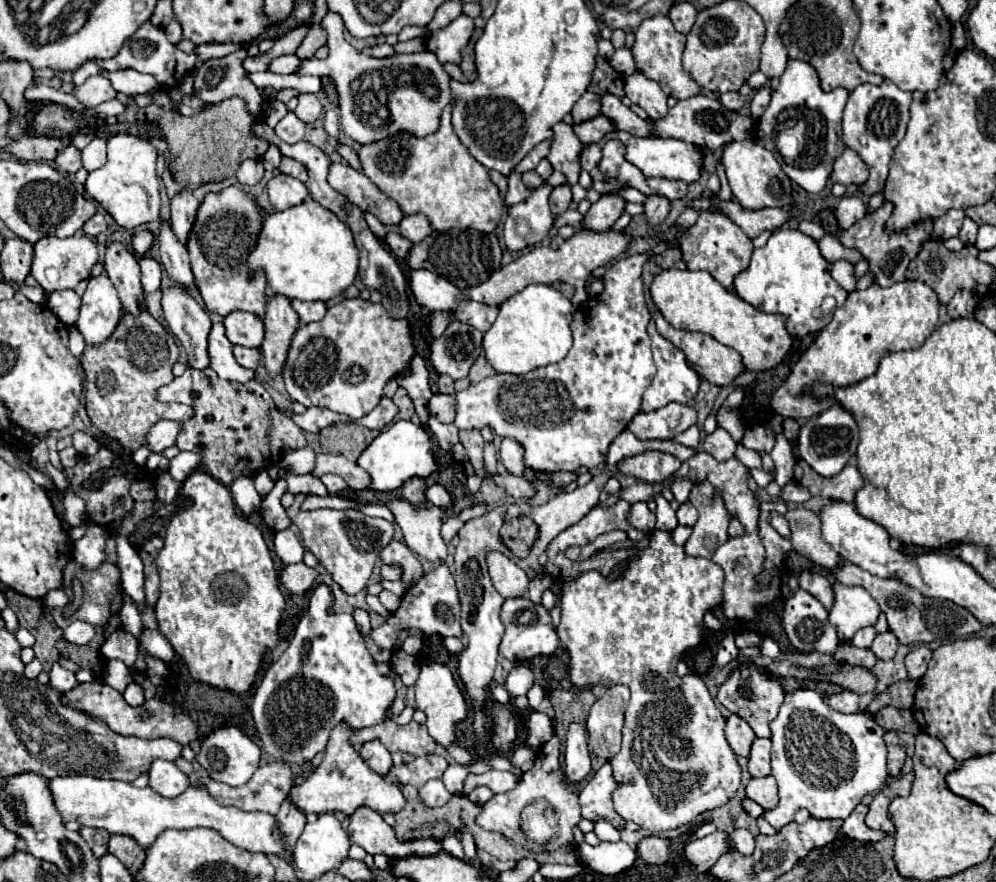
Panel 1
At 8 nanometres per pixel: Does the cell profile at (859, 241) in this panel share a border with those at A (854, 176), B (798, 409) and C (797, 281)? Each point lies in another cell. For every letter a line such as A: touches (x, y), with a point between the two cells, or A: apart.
A: apart
B: touches (888, 285)
C: apart

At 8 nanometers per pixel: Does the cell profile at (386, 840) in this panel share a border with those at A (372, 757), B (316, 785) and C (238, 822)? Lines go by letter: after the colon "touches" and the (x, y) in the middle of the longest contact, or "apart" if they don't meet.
A: apart
B: touches (366, 807)
C: apart

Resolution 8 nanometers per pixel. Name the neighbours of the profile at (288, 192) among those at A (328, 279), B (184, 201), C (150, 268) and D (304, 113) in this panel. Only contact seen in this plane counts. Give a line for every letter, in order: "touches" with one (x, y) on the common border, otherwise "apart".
A: touches (290, 207)
B: apart
C: apart
D: apart

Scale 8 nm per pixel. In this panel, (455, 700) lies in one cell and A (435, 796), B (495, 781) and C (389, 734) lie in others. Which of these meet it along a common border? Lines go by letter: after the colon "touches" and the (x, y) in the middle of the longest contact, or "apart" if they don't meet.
A: apart
B: apart
C: touches (430, 735)

